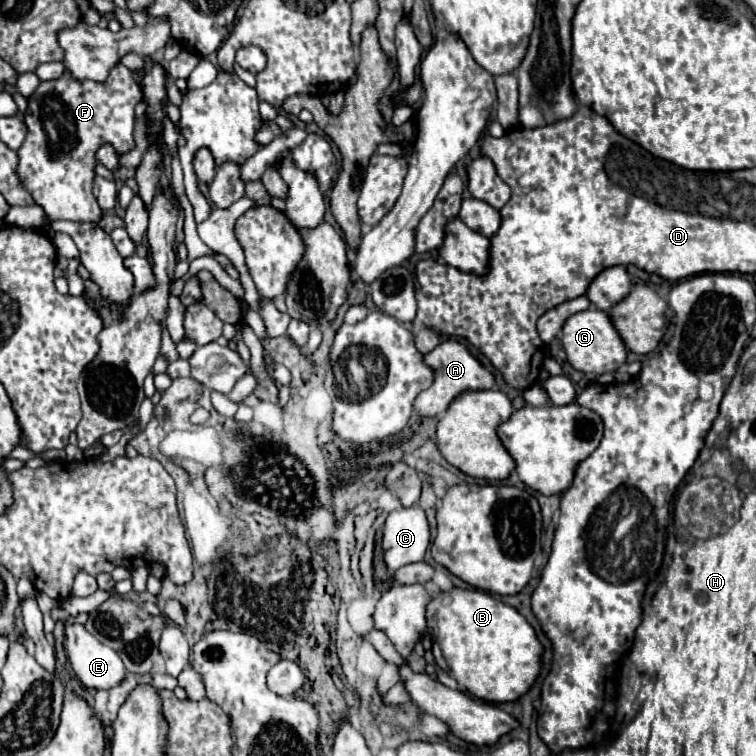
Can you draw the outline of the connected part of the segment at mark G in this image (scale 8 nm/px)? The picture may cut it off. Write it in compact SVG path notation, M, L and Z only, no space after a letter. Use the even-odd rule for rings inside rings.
M586 309L572 315L562 327L562 347L566 351L568 363L582 373L614 373L626 363L626 347L618 331L612 327L608 313L600 309Z

